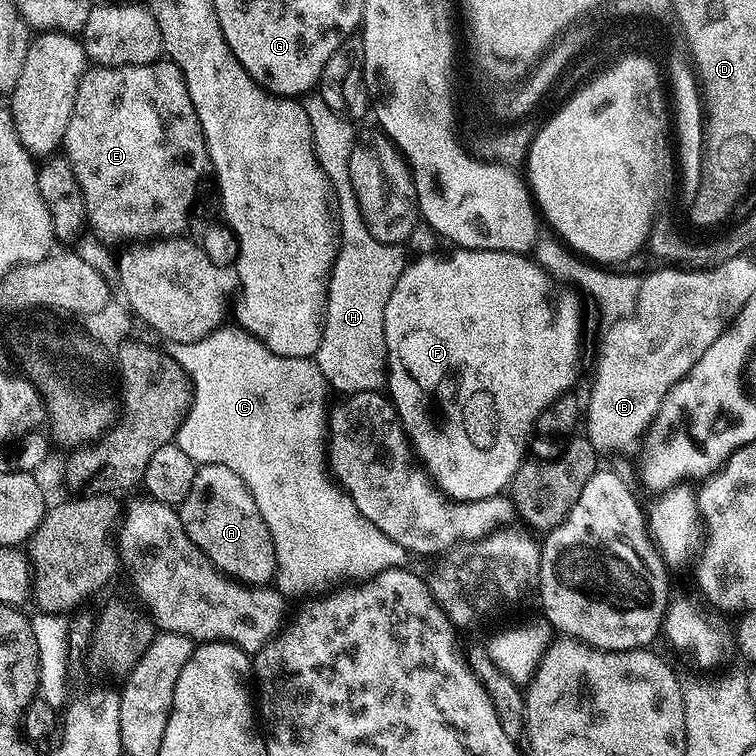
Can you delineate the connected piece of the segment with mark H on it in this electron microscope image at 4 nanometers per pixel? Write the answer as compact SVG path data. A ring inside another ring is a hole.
M319 94L305 95L302 103L306 110L306 118L310 118L312 149L318 158L318 166L322 166L322 170L328 176L340 222L340 246L336 249L336 261L332 263L332 275L326 280L326 307L322 313L322 331L318 336L320 345L316 348L314 359L318 370L322 370L324 381L328 383L333 393L380 392L388 378L384 311L386 302L390 302L390 294L394 294L394 286L398 286L398 278L405 270L406 248L403 243L387 244L372 238L359 212L358 198L350 180L350 154L358 135L357 129L352 129L355 128L353 121L330 110L330 106L326 106L326 102Z

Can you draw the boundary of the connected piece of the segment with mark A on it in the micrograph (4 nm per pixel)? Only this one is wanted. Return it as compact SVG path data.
M201 464L197 467L194 486L190 486L190 494L178 506L180 521L194 546L206 554L206 558L225 576L239 580L249 586L264 586L276 575L276 551L270 530L266 530L266 522L262 522L262 514L258 514L258 506L254 506L254 498L250 490L234 474L234 470L226 470L221 464Z

